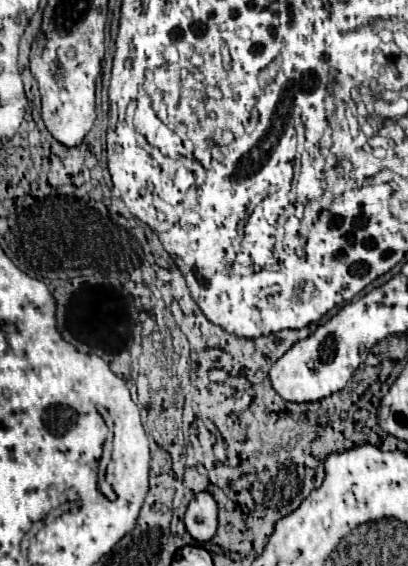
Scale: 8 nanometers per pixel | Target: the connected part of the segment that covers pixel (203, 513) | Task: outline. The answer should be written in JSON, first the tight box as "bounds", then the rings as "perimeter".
{"bounds":[184,492,218,542],"perimeter":[[[200,492],[192,498],[192,502],[188,504],[186,516],[184,516],[184,524],[188,534],[196,540],[196,542],[210,542],[216,534],[216,526],[218,526],[218,506],[214,502],[214,498],[208,492]]]}

